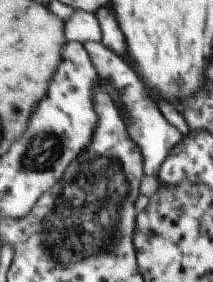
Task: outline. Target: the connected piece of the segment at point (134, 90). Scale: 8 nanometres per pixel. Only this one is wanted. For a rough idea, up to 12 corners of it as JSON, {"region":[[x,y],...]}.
{"region":[[85,42],[125,107],[146,176],[159,176],[181,139],[141,77],[111,49]]}

